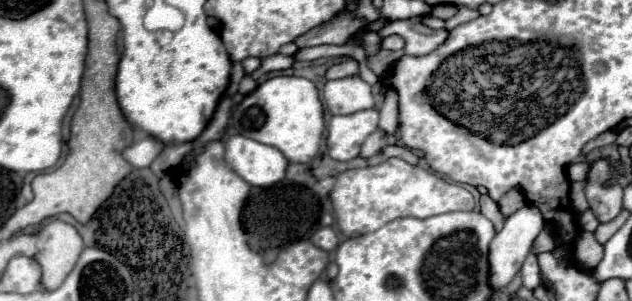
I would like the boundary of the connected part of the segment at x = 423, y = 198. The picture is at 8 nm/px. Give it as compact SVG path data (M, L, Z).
M388 158L378 166L342 172L336 178L336 186L330 194L330 200L334 206L336 222L340 218L340 232L346 238L374 232L376 228L402 216L428 218L454 210L474 210L476 206L472 194L460 184L446 182L436 174L420 166L410 166L400 158Z

